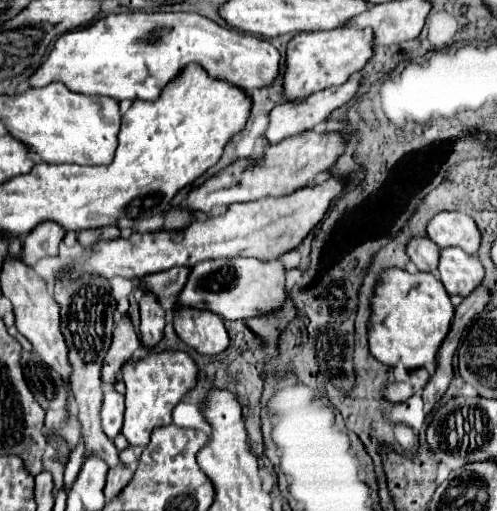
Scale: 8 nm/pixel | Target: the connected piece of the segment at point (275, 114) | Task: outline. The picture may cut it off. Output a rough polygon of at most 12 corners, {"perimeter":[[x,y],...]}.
{"perimeter":[[360,74],[342,86],[284,102],[268,114],[264,138],[312,130],[358,92]]}

